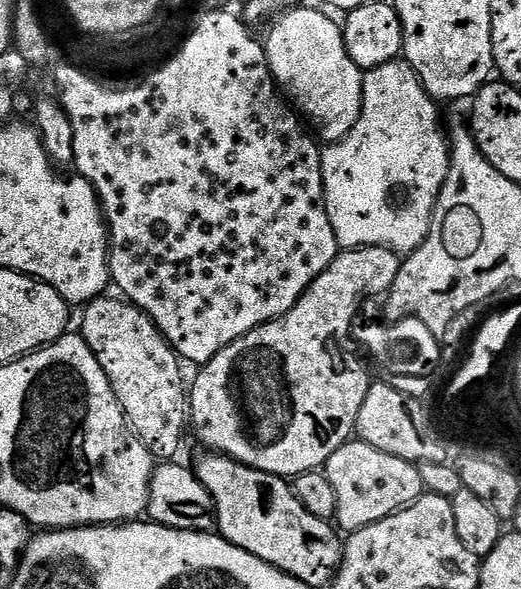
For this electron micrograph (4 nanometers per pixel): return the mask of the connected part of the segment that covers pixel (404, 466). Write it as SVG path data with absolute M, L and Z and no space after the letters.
M360 440L344 442L325 463L323 472L331 480L331 488L335 488L336 525L345 532L375 524L426 493L420 469L414 463L379 452L379 448Z

